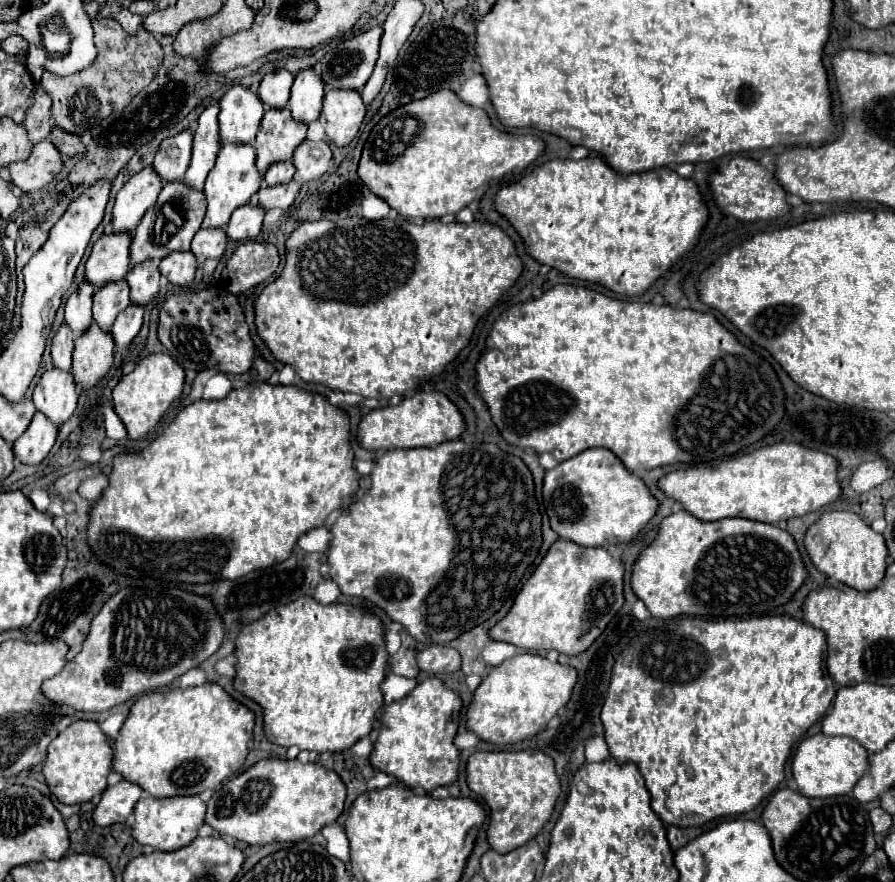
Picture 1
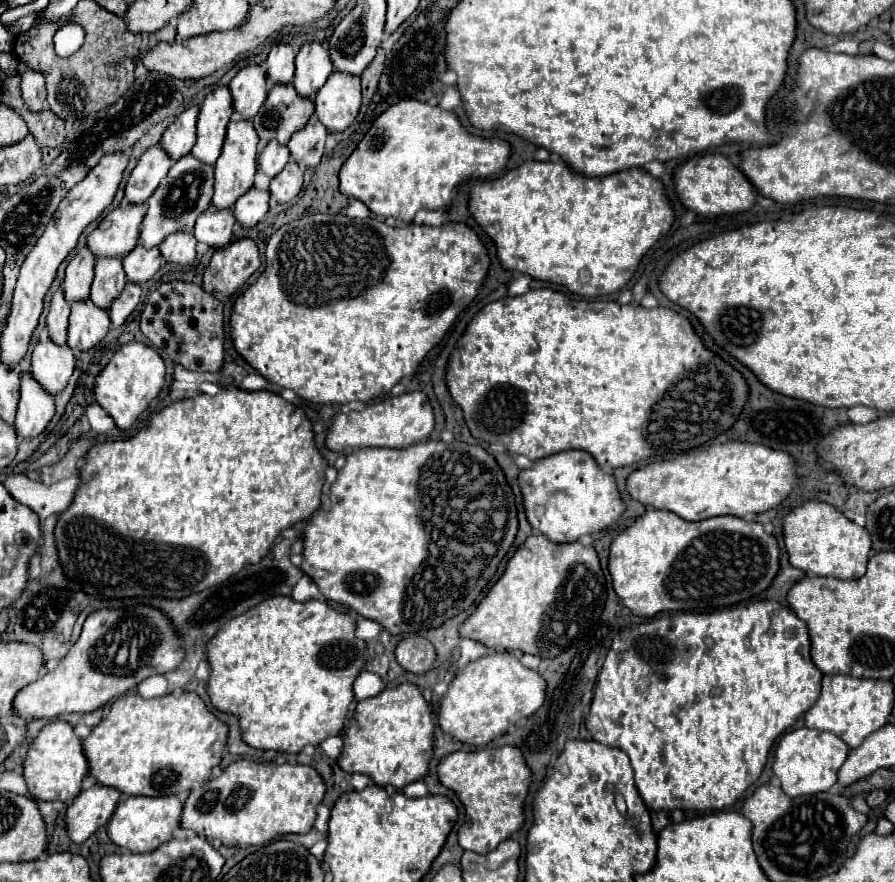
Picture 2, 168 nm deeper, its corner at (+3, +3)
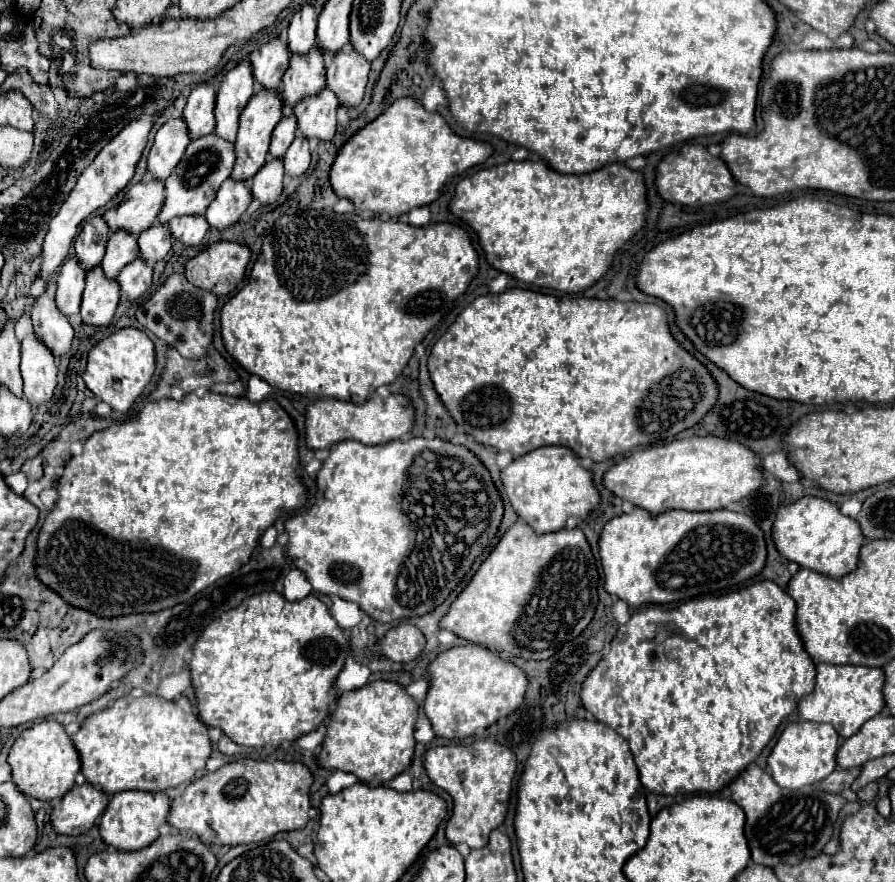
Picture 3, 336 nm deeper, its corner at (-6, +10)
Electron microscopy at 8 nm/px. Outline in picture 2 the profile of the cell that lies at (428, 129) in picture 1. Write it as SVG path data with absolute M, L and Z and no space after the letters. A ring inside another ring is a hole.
M400 100L392 104L386 112L382 112L370 132L362 138L356 150L340 168L340 192L344 196L352 196L368 206L368 210L376 216L400 218L402 222L412 222L418 210L436 210L444 208L452 202L458 192L458 184L466 182L474 176L490 176L498 174L510 156L510 146L504 140L484 140L466 132L456 114L442 110L440 106L428 106L418 100Z

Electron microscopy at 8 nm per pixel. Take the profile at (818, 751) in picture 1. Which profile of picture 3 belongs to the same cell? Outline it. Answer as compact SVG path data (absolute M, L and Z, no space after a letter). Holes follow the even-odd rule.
M809 721L789 723L783 729L777 745L773 747L773 753L767 759L773 771L773 779L777 781L777 785L793 791L805 785L821 783L837 767L839 745L841 745L841 737L835 731L835 727L829 723L809 723Z

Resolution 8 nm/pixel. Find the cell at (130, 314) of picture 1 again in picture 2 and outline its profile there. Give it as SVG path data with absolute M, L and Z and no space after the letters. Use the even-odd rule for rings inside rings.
M126 280L124 292L120 292L120 296L116 296L116 300L112 302L112 308L110 308L112 326L120 328L126 322L126 318L132 314L132 310L138 306L138 302L140 302L140 286L128 284L128 280Z

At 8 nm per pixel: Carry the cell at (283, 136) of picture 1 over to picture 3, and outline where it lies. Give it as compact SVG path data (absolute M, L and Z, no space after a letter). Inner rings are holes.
M313 49L309 57L291 57L289 69L281 81L281 99L285 107L295 107L299 101L311 95L319 95L325 89L325 65L323 55Z

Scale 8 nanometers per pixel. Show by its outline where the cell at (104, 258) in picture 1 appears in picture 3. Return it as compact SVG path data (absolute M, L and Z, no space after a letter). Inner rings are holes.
M149 179L133 185L121 205L107 209L103 219L111 231L127 231L139 235L157 221L163 201L163 183Z

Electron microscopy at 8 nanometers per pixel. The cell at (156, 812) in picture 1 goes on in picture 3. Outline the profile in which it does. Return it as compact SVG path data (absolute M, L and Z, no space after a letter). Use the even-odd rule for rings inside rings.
M121 791L115 793L101 817L101 837L107 845L121 851L137 851L149 847L159 837L159 827L167 823L171 799L163 791Z

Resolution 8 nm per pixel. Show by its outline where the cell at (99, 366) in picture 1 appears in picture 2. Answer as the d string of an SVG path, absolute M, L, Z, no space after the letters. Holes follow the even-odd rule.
M90 300L70 304L70 326L68 326L68 346L72 350L94 348L110 330L110 316L104 308L96 308Z

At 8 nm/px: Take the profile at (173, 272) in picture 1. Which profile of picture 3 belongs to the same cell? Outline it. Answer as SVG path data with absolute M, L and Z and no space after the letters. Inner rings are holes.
M197 215L197 217L175 217L173 221L169 221L169 229L171 229L171 235L177 241L181 241L181 243L185 243L189 247L197 247L203 241L209 225L207 225L203 215Z

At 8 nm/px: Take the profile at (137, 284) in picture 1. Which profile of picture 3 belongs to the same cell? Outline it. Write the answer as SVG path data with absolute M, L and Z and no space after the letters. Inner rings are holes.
M153 225L139 235L141 259L149 265L161 261L171 251L171 233L167 225Z

